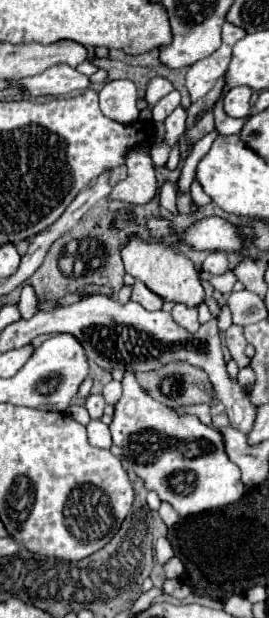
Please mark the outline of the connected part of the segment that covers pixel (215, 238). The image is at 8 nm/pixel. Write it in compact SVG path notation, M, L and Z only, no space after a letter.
M218 216L194 224L184 234L182 240L196 250L222 250L222 252L234 252L242 244L242 238L238 236L238 228L234 228L232 224L228 224Z

